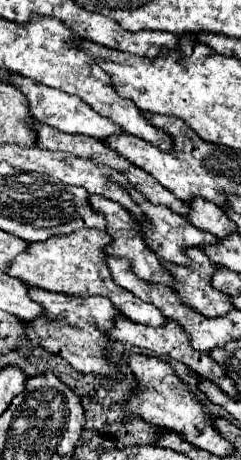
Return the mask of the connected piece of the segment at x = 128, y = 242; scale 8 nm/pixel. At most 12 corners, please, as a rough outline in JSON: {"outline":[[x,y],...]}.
{"outline":[[90,195],[106,215],[112,241],[104,253],[128,257],[146,281],[166,287],[174,277],[146,247],[138,223],[120,203]]}

